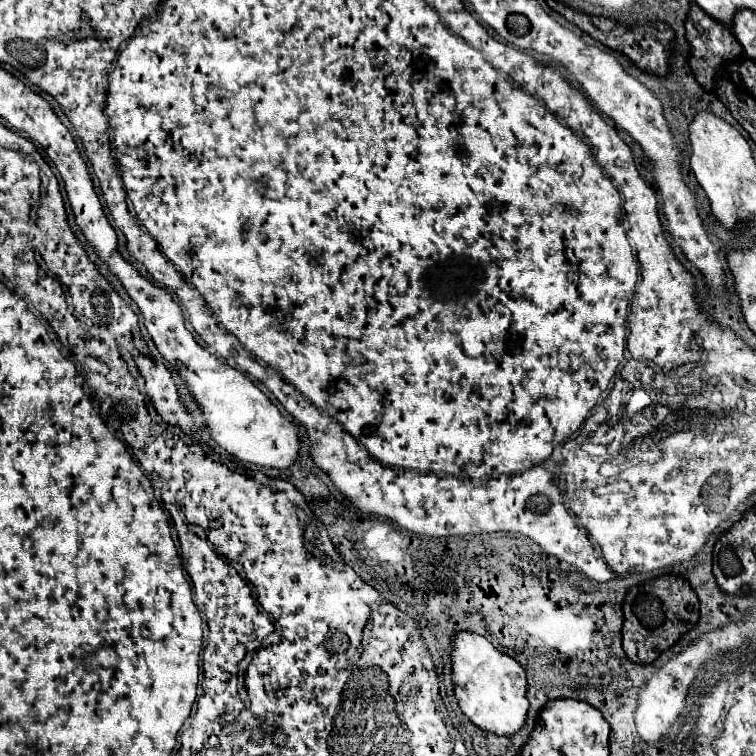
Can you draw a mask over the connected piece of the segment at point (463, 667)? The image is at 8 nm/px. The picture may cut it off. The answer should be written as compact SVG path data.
M472 631L454 633L452 651L452 683L454 697L462 713L480 729L496 735L514 735L524 727L528 713L526 673L518 661L494 649L486 637Z

